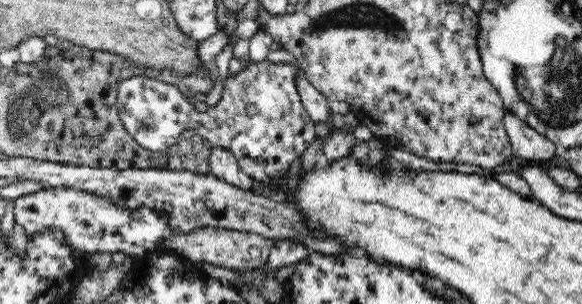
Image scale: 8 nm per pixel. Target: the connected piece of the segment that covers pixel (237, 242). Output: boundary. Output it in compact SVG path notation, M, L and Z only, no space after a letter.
M213 227L197 228L189 234L176 232L176 230L167 231L162 241L165 248L173 250L173 254L181 255L190 261L209 262L215 266L243 272L250 272L265 265L269 259L271 247L274 245L274 239L265 238L260 234Z

